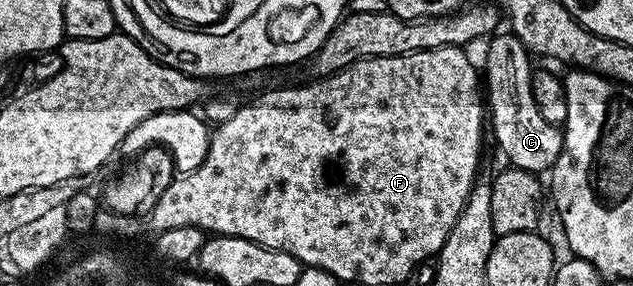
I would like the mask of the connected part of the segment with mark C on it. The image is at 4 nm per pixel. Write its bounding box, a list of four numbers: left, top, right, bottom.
[483,36,562,175]

